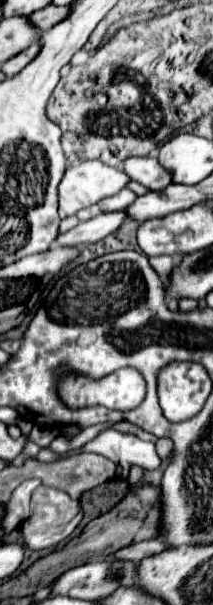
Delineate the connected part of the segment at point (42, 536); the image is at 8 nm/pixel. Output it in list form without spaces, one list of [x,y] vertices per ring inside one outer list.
[[[40,484],[34,490],[34,500],[30,504],[30,516],[22,524],[26,548],[42,550],[42,548],[50,548],[58,542],[62,542],[64,538],[68,538],[72,534],[72,530],[80,524],[80,520],[82,520],[82,510],[80,510],[78,502],[74,502],[66,492],[62,492],[58,488],[50,488],[50,486]]]

